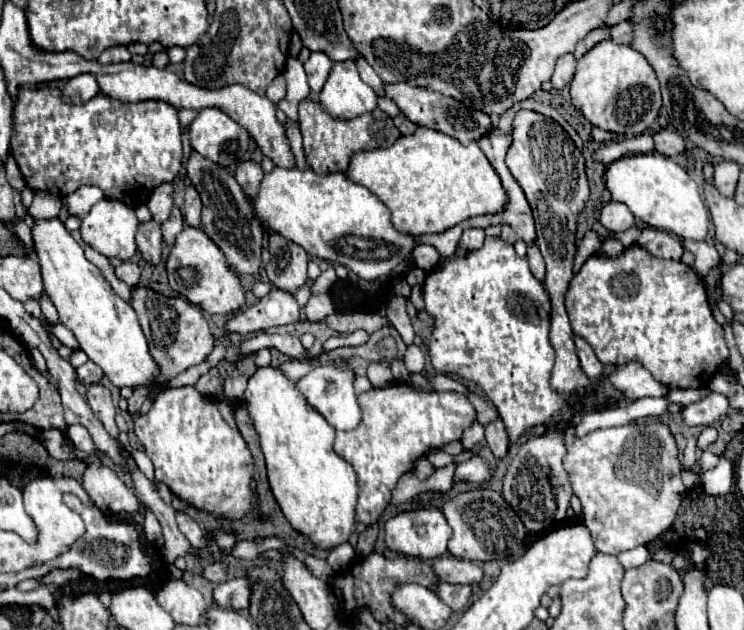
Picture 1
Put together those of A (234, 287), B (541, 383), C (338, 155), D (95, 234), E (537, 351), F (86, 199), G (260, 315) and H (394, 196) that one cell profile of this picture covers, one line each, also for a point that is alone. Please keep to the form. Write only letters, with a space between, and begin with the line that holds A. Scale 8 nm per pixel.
A
B E
C
D
F
G
H

